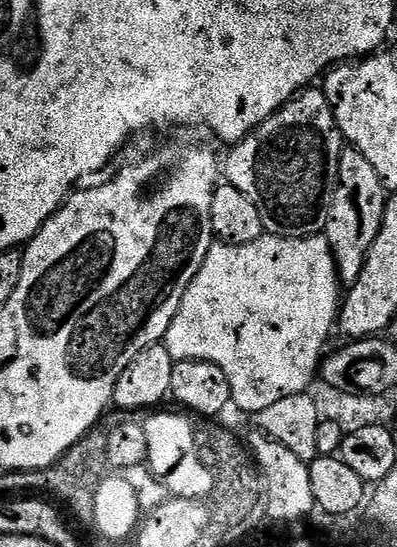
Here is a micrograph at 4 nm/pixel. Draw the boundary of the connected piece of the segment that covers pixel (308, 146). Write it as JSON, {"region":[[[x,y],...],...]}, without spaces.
{"region":[[[305,89],[293,95],[248,138],[235,144],[226,155],[223,178],[227,186],[238,189],[238,193],[251,195],[260,210],[265,232],[281,235],[284,239],[304,239],[308,235],[321,234],[327,228],[336,192],[342,136],[336,125],[336,114],[332,112],[332,106],[328,104],[323,90],[312,90]]]}

